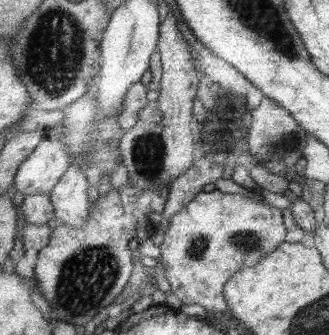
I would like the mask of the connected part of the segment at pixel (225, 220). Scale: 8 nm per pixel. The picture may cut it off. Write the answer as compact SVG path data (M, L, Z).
M218 190L199 192L185 207L182 207L171 216L167 231L162 235L159 243L160 257L157 265L162 264L163 274L169 283L169 292L173 293L181 305L197 303L206 312L215 317L224 319L227 312L227 302L222 294L223 286L239 270L255 266L271 254L277 246L282 245L285 237L285 227L281 219L281 210L263 202L247 198L241 193L221 193Z

